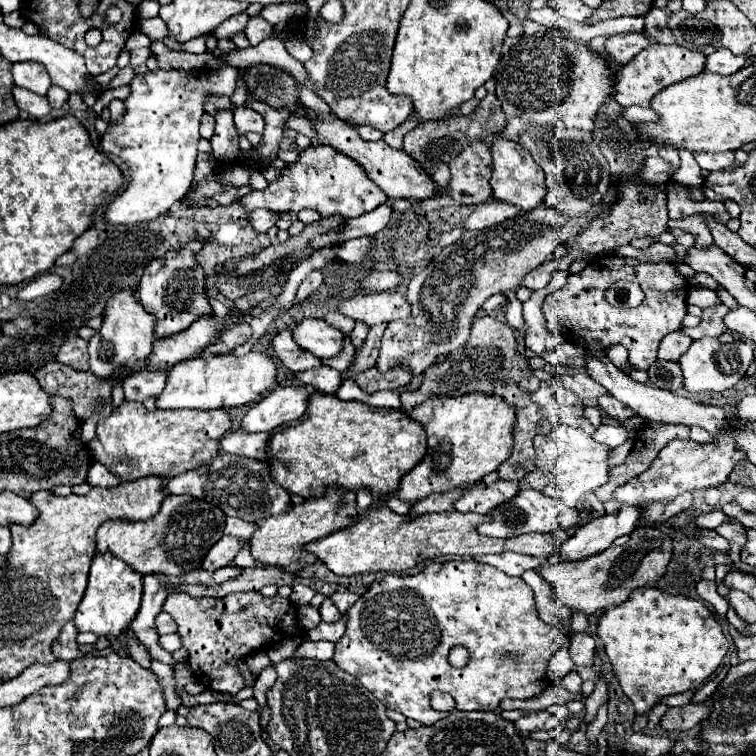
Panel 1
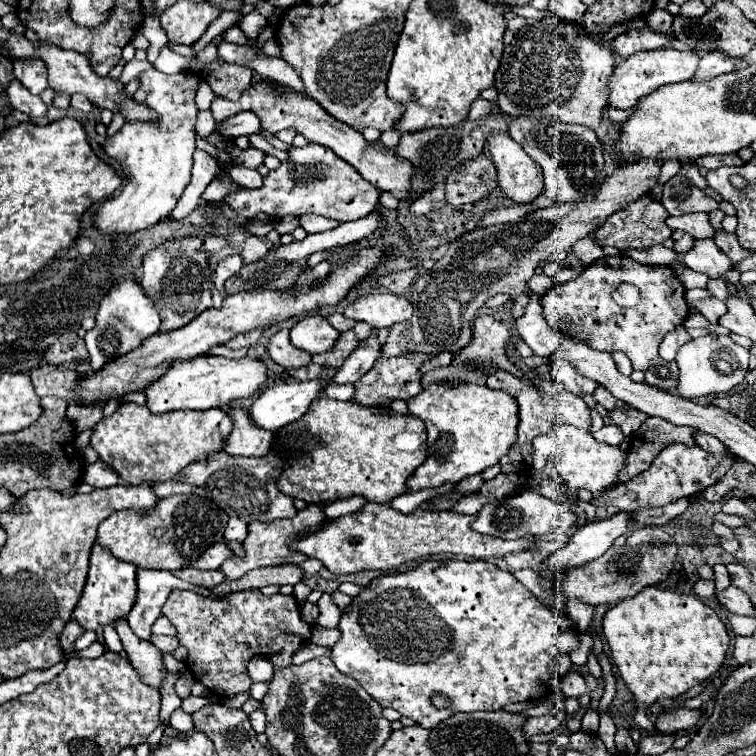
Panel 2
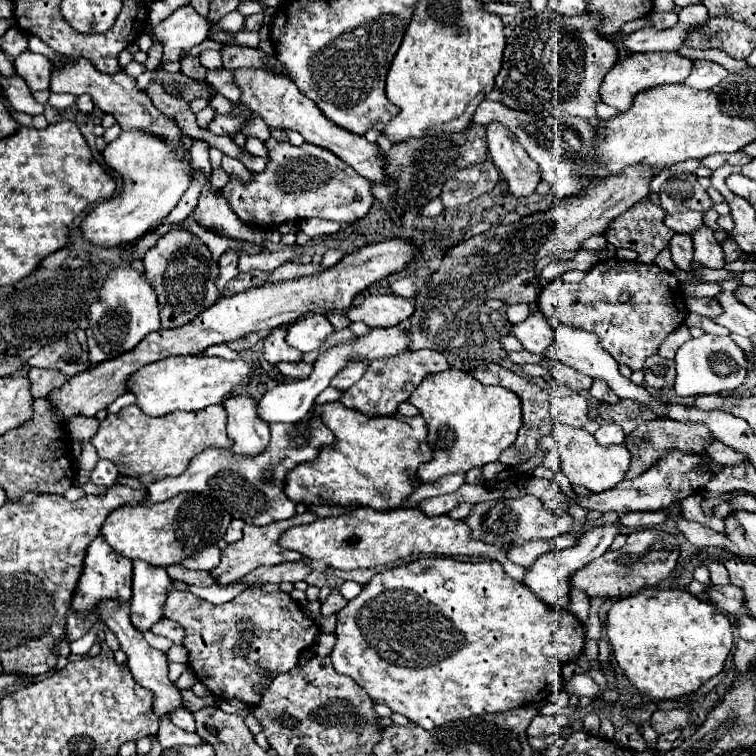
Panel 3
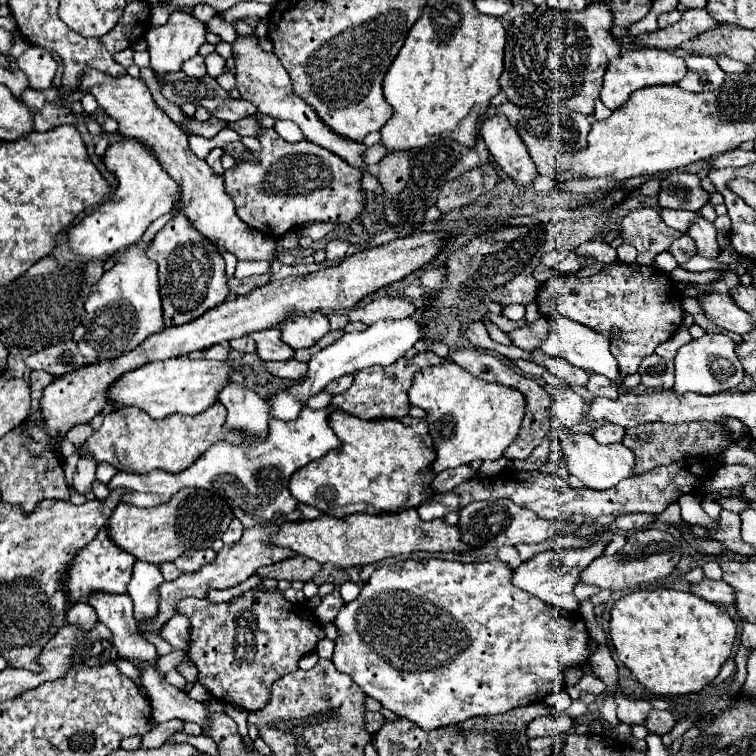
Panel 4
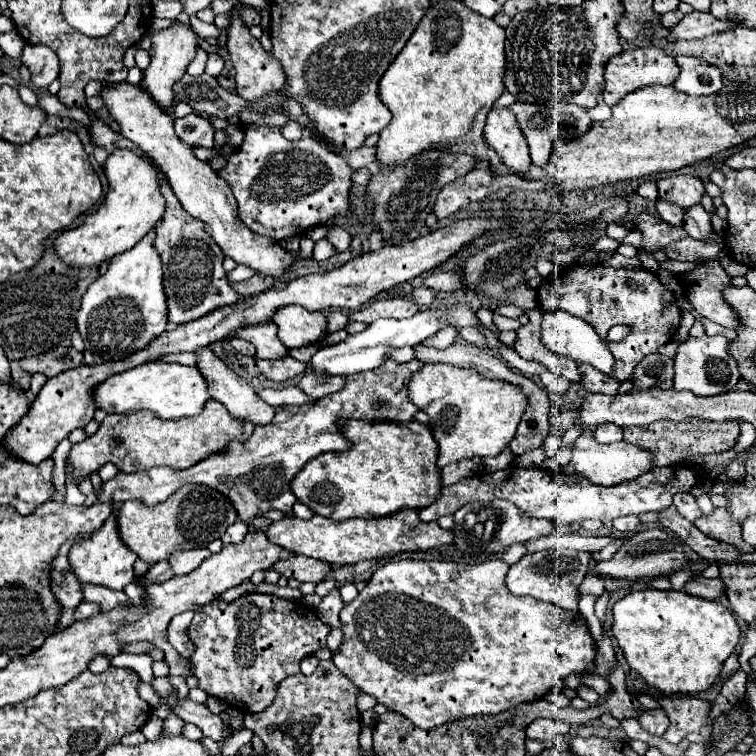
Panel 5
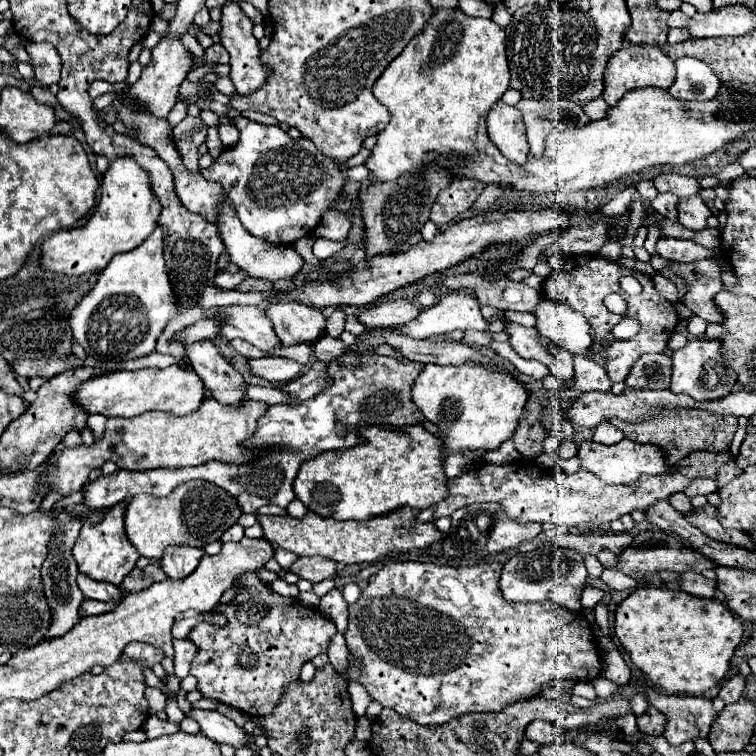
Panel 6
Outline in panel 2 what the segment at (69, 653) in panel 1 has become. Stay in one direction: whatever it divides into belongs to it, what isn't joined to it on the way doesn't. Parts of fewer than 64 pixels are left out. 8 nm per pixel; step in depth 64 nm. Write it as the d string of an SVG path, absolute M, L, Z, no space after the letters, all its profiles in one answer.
M70 620L66 624L66 628L60 632L60 648L64 654L76 654L76 648L74 648L74 640L84 632L84 628L80 628L80 624L76 624L76 620Z

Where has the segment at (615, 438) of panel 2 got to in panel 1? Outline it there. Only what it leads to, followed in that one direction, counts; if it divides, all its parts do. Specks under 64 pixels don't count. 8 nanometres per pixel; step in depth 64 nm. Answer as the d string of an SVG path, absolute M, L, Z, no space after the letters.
M602 422L602 424L596 428L594 438L596 438L596 442L606 444L608 448L616 448L616 446L620 446L620 444L626 442L628 432L626 432L624 426L620 426L620 424L612 424L612 422L606 424L606 422Z

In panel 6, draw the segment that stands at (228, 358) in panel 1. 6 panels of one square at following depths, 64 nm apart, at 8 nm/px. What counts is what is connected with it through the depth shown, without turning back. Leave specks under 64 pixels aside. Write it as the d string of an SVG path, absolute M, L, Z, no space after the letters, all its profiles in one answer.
M178 364L168 368L142 368L142 370L118 370L106 376L98 376L92 382L84 382L78 388L76 400L88 414L104 416L138 416L148 410L172 412L174 416L186 416L196 412L206 398L204 384L192 368L182 368Z

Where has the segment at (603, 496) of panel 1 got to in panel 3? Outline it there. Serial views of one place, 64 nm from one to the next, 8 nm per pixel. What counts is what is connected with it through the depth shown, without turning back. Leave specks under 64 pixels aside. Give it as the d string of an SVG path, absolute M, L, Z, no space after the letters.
M650 420L640 424L634 432L630 432L626 436L626 448L632 454L632 462L630 468L626 472L624 478L636 478L642 472L646 472L656 460L660 460L660 456L664 456L668 450L672 448L680 448L684 452L704 452L704 440L710 440L712 434L708 432L708 428L704 428L704 424L680 424L680 422L672 422L672 420Z

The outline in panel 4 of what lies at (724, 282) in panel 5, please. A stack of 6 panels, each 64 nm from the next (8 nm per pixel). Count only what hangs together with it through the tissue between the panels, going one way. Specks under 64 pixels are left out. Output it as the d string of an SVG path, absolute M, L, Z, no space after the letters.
M723 271L722 278L712 282L714 292L700 298L700 302L706 312L706 318L712 320L716 326L728 332L736 332L736 334L748 334L752 332L754 320L730 296L730 290L738 283L738 275L730 271Z

